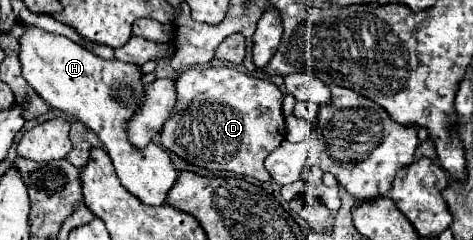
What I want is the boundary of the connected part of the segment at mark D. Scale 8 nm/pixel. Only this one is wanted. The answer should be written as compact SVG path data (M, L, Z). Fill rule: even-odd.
M198 66L176 78L176 110L160 130L160 144L188 164L234 172L268 182L264 158L280 146L286 136L282 116L282 92L268 80L248 76L232 68Z

